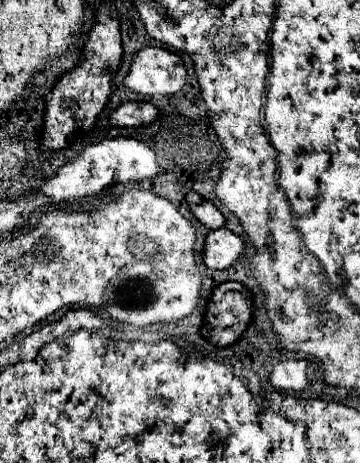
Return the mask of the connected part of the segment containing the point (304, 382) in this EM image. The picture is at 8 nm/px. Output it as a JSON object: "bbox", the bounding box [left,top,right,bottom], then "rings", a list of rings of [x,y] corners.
{"bbox":[269,360,311,392],"rings":[[[285,360],[279,362],[273,372],[269,374],[271,384],[277,390],[293,390],[293,392],[303,392],[311,386],[307,378],[307,362],[305,360]]]}

